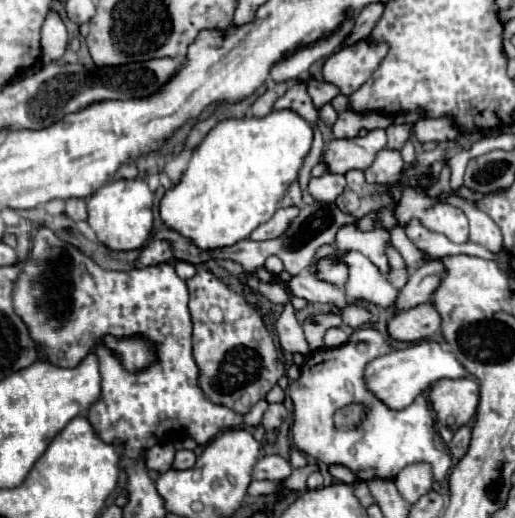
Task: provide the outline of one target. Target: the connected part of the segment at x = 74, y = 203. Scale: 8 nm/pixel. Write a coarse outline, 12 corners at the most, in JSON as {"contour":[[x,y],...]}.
{"contour":[[68,198],[64,214],[74,222],[86,220],[86,200]]}

